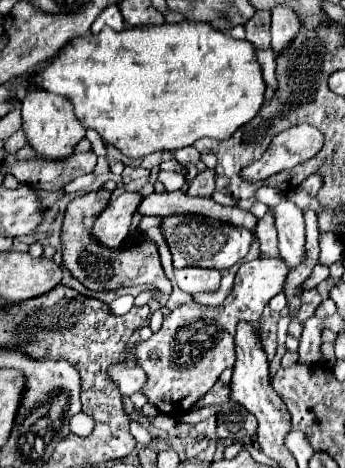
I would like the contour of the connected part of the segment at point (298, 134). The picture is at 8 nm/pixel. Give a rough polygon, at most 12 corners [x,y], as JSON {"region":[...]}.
{"region":[[297,124],[277,134],[261,160],[251,182],[291,169],[321,150],[323,134]]}

